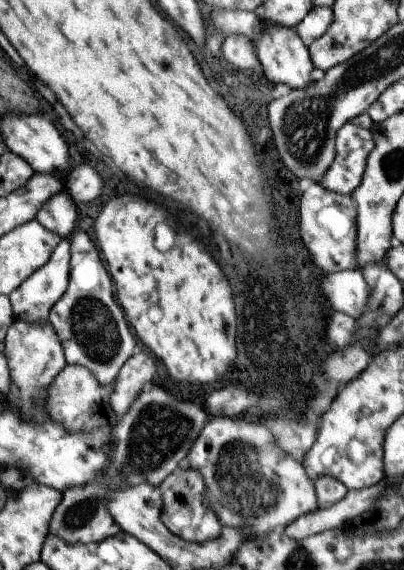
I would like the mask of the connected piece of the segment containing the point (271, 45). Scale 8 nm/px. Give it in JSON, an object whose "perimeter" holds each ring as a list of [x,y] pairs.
{"perimeter":[[[262,21],[262,32],[254,38],[257,60],[261,64],[262,73],[272,84],[286,84],[291,90],[304,88],[312,81],[312,63],[307,46],[298,38],[293,28],[270,24]]]}

